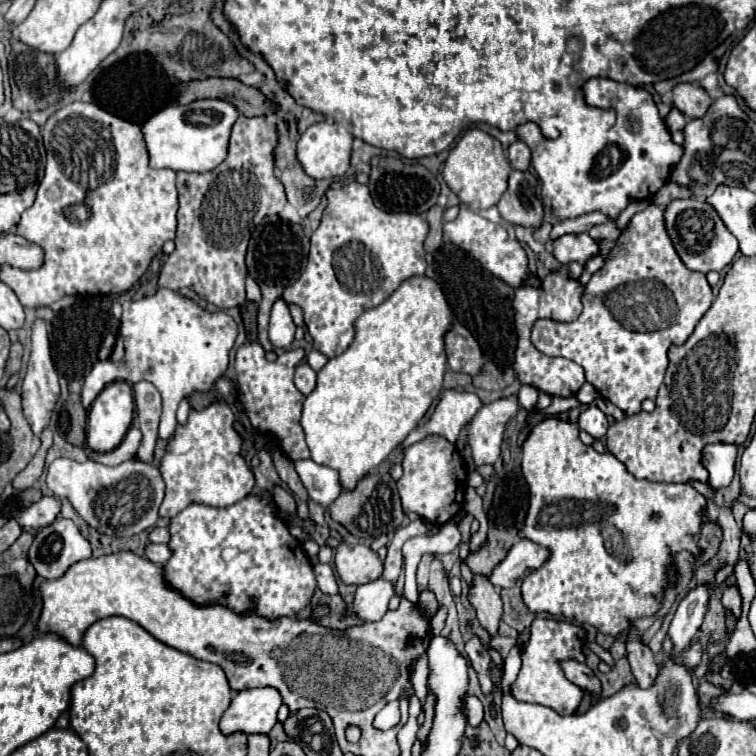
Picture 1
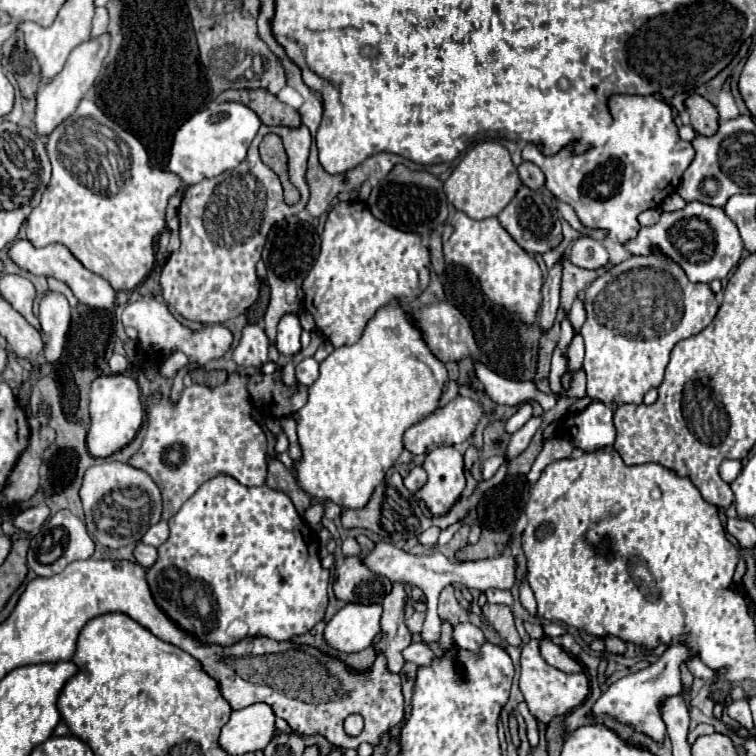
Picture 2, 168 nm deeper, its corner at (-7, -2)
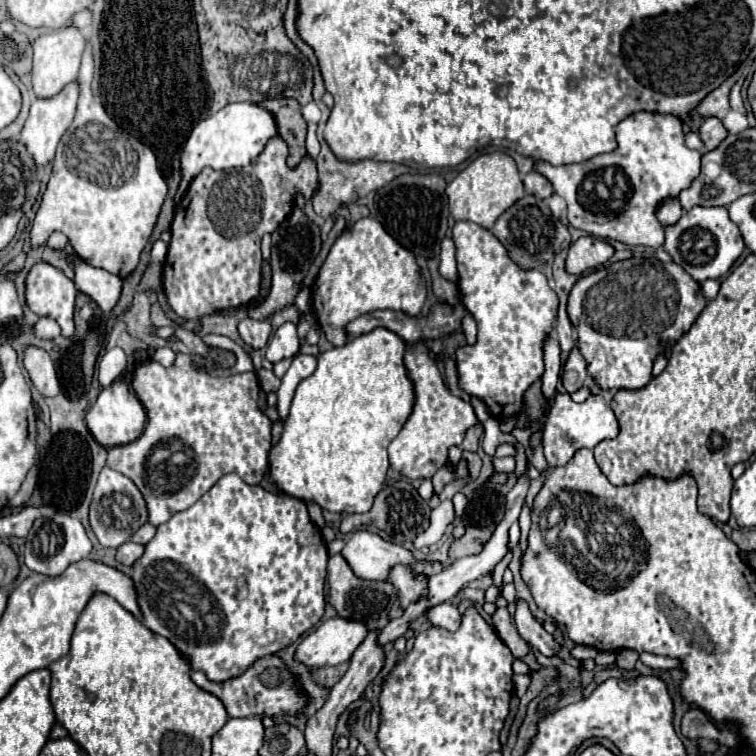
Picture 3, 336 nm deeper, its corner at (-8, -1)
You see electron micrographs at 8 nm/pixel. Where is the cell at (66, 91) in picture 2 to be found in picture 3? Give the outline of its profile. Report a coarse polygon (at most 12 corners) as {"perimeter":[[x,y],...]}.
{"perimeter":[[79,87],[35,99],[21,139],[39,169],[73,123]]}

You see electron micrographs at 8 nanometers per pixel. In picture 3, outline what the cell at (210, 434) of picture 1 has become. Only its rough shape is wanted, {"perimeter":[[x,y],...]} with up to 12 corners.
{"perimeter":[[147,361],[145,433],[109,447],[155,527],[223,475],[259,485],[271,421],[257,375]]}

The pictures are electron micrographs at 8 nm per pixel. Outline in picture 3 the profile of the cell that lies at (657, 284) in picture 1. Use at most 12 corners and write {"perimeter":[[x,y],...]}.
{"perimeter":[[625,259],[567,313],[601,389],[641,389],[705,297],[675,263]]}

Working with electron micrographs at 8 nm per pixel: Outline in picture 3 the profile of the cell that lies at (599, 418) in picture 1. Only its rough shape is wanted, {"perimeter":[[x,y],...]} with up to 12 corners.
{"perimeter":[[557,393],[543,449],[551,467],[619,433],[601,395]]}

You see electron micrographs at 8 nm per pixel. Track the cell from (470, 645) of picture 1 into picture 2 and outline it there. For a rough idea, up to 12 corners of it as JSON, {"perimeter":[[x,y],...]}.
{"perimeter":[[458,624],[452,630],[462,650],[480,652],[486,636],[474,624]]}

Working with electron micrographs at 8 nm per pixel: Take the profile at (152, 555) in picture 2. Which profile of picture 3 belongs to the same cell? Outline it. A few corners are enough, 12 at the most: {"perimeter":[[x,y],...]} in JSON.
{"perimeter":[[127,541],[117,549],[115,559],[131,565],[143,555],[143,545]]}

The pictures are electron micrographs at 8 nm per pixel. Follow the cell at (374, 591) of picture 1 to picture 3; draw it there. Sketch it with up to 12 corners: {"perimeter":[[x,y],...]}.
{"perimeter":[[333,617],[297,645],[311,669],[351,659],[367,627]]}

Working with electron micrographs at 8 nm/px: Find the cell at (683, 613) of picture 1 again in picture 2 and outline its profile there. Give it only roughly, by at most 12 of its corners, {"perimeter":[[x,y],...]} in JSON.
{"perimeter":[[670,644],[636,674],[614,682],[592,706],[664,740],[660,700],[682,692],[690,648]]}

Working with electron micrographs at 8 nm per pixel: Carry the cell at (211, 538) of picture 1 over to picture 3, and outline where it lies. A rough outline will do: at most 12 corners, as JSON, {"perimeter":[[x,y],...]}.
{"perimeter":[[235,473],[133,563],[209,681],[319,623],[307,503]]}

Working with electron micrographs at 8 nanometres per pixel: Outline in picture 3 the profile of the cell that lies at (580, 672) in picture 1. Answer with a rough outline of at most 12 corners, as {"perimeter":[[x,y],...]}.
{"perimeter":[[515,601],[519,635],[537,651],[553,657],[553,635],[531,615],[525,601]]}

